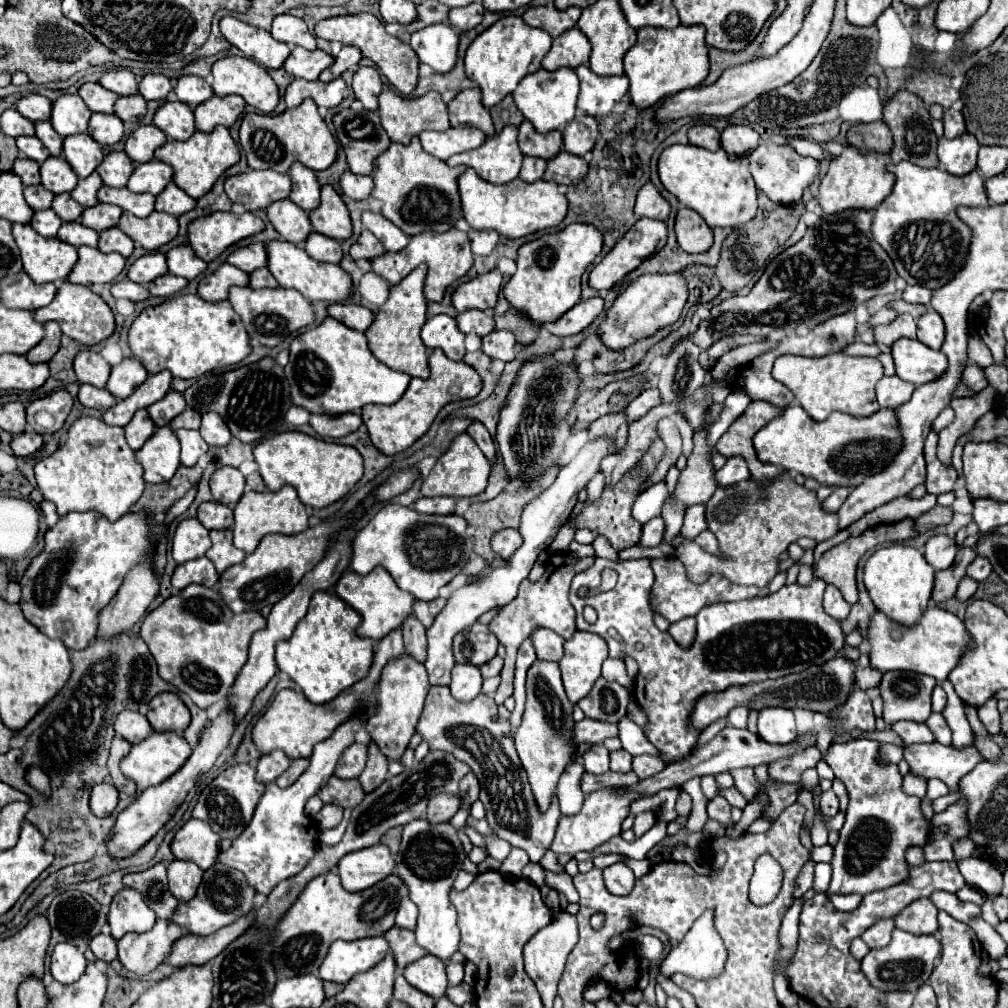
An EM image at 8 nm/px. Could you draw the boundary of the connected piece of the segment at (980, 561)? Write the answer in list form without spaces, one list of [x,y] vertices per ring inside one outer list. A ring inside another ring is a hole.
[[[978,556],[978,558],[968,566],[966,576],[968,576],[968,578],[972,578],[972,580],[976,580],[976,582],[982,582],[982,580],[986,580],[986,578],[988,578],[988,574],[990,574],[990,572],[992,572],[992,570],[990,570],[990,562],[988,562],[986,558]]]

